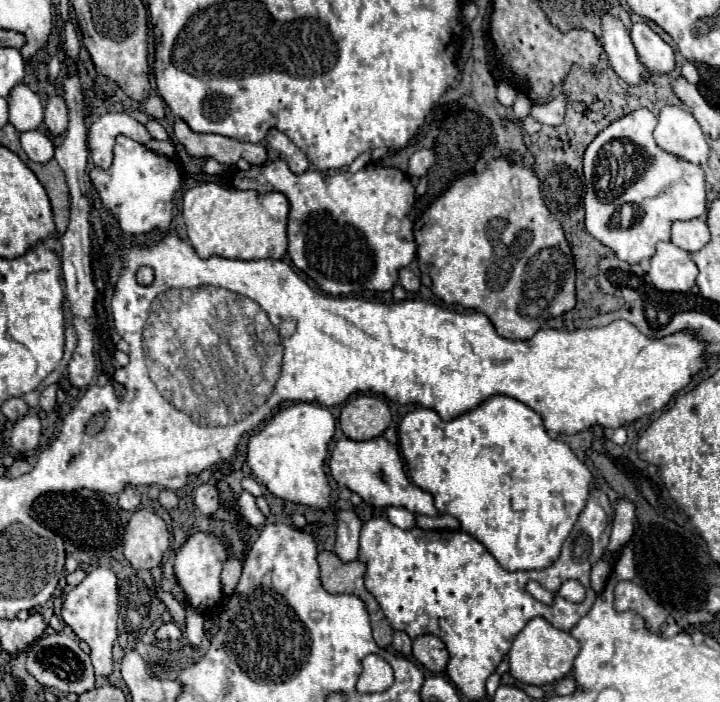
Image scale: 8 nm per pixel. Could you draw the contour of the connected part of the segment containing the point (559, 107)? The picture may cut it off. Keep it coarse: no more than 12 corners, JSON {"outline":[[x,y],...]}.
{"outline":[[566,98],[532,106],[530,116],[540,124],[558,126],[564,118]]}

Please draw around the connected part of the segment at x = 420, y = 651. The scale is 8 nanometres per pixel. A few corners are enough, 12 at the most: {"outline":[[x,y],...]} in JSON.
{"outline":[[432,634],[418,636],[414,658],[432,674],[444,674],[448,650]]}

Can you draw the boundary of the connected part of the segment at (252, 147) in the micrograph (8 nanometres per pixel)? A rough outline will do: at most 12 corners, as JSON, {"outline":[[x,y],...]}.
{"outline":[[184,120],[174,136],[196,158],[250,164],[268,160],[262,144],[198,134]]}

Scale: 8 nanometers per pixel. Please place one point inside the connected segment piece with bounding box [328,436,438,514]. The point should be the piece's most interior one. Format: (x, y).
(372, 469)

